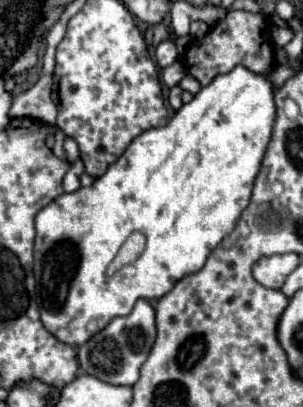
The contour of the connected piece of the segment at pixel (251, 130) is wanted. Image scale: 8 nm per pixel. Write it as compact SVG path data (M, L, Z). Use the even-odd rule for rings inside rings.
M242 65L234 67L230 73L224 75L216 75L212 79L210 85L202 87L194 99L186 105L182 105L176 115L164 125L164 127L156 127L156 129L148 129L144 131L144 135L138 135L128 149L124 151L124 155L112 163L108 167L108 171L96 179L94 185L90 187L80 187L76 193L64 193L60 197L56 197L50 205L46 205L38 215L36 215L36 245L34 245L34 277L36 277L36 291L38 291L38 309L40 309L40 321L42 325L62 343L66 345L82 345L86 343L92 335L100 333L114 317L120 315L128 315L134 307L134 303L138 299L160 299L164 297L172 287L174 281L186 277L186 273L196 273L198 269L202 269L202 265L206 263L206 259L210 257L210 253L234 231L240 213L246 209L246 205L250 203L252 197L252 189L254 189L254 179L262 167L262 159L266 153L266 147L272 139L272 129L274 129L274 121L276 121L276 103L274 103L274 83L272 77L266 73L254 73ZM132 231L140 231L146 235L146 249L144 253L136 259L136 263L122 267L122 271L116 271L114 275L108 275L106 269L112 263L112 259L116 257L120 245L124 243L124 239L132 233Z

